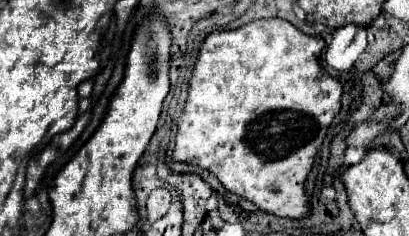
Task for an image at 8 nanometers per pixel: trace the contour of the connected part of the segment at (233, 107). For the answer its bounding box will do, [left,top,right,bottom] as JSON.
[174,19,342,219]

